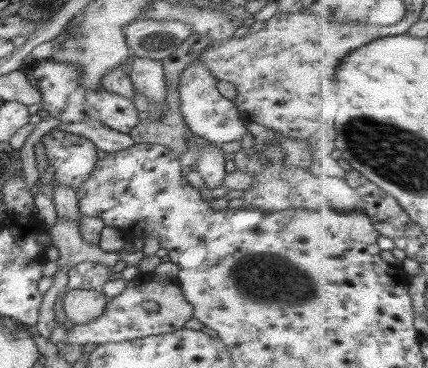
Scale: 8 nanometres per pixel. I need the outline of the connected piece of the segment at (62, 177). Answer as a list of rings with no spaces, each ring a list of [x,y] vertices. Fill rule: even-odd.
[[[53,129],[41,139],[46,148],[47,167],[53,166],[55,174],[52,186],[69,186],[71,190],[79,190],[79,186],[89,178],[97,162],[97,147],[94,142],[81,135],[65,132],[63,129]]]

